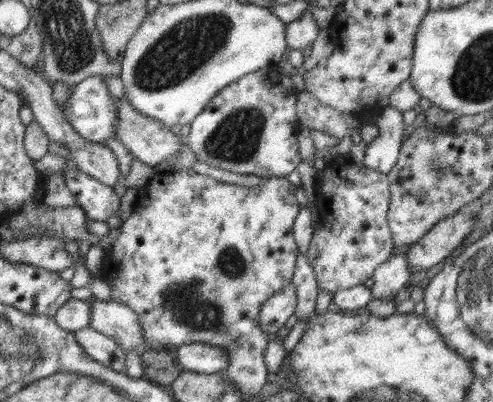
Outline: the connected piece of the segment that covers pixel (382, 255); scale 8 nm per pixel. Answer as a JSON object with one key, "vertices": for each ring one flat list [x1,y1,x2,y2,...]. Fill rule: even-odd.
{"vertices":[[337,155,332,160,326,161,322,170,317,170,316,190,318,191,314,204,322,221,313,233,306,258,314,270,318,291,322,289,334,294,340,289,364,284,373,276,374,270,396,250,387,220,391,198,389,179,385,173,370,170,362,163,353,163,348,156]]}

